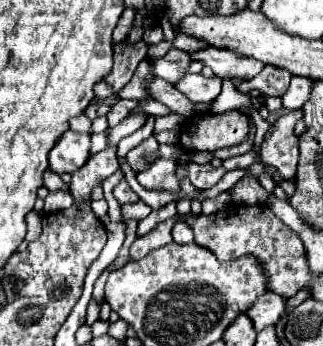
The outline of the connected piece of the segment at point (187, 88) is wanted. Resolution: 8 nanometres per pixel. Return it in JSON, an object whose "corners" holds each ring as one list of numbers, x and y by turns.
{"corners":[[187,74,173,86,191,102,213,102,221,94,221,80,205,78,203,74]]}

